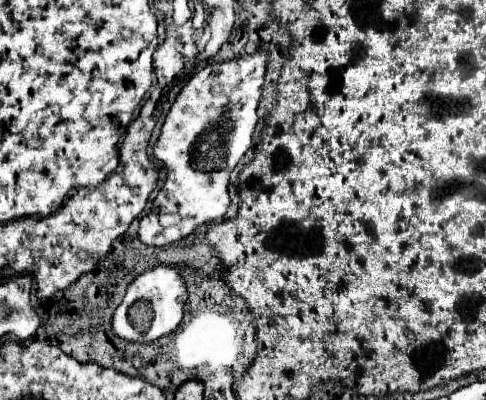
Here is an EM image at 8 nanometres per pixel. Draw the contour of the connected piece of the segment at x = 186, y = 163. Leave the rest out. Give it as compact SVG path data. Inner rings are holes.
M258 46L254 54L204 66L180 90L162 126L162 136L154 146L154 158L164 162L168 176L154 200L158 214L148 214L140 220L138 236L144 244L172 244L186 238L200 224L226 214L230 206L230 172L252 146L268 60L268 48ZM166 212L178 212L180 222L164 228L160 224L160 214Z

